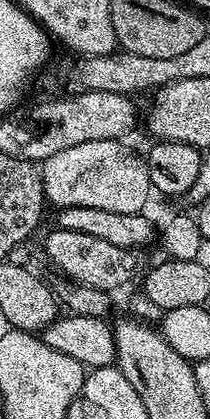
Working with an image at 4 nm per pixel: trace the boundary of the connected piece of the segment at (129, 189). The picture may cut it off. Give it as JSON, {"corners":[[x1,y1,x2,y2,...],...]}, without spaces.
{"corners":[[120,139,91,140,73,145,72,148,67,148,64,152,57,152,56,156,47,158,41,164,40,174,44,199,59,210,65,207,83,207,108,209,109,212,130,215,142,213,146,209,144,206,152,191,146,159]]}

